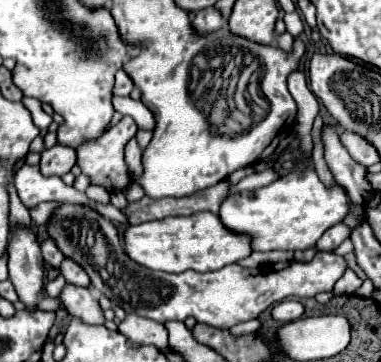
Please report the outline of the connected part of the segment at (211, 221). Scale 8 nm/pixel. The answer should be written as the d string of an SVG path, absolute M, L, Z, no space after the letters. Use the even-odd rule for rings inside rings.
M201 211L191 217L167 217L151 223L141 223L125 229L125 251L127 255L147 269L183 273L183 271L217 271L225 265L237 263L253 253L251 237L231 233L223 227L219 215Z

